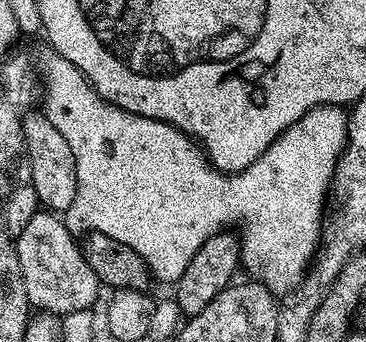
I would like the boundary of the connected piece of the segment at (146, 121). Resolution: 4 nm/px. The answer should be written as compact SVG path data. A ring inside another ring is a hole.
M47 50L43 57L38 57L37 67L41 81L42 111L49 118L49 122L53 122L53 126L57 126L57 131L64 136L65 142L69 142L69 150L73 150L73 162L77 162L77 198L73 198L73 206L69 206L69 210L62 213L61 216L63 223L67 225L67 229L71 233L90 234L92 232L100 232L101 234L109 234L109 238L117 238L117 242L125 242L125 246L133 246L133 250L137 250L137 254L141 254L141 258L145 258L152 277L158 283L160 280L161 283L171 286L181 278L181 274L185 274L185 266L189 266L189 262L193 262L193 254L197 254L197 250L201 250L201 246L205 246L205 242L209 237L215 236L228 226L231 226L227 224L236 224L239 227L237 239L239 241L239 259L242 271L244 273L247 271L251 275L248 277L252 281L263 284L279 298L286 297L299 288L323 239L323 229L325 227L325 208L323 212L323 203L326 200L328 203L329 193L332 191L335 178L335 167L339 165L339 156L343 153L343 147L347 144L349 116L342 107L324 104L322 108L309 110L300 120L293 122L293 126L286 128L271 143L269 150L265 150L265 154L261 154L261 158L257 158L257 162L253 162L240 172L228 174L219 171L218 168L212 168L211 162L207 159L203 149L190 136L186 136L180 128L174 128L172 124L167 124L164 120L145 118L144 116L133 114L129 110L121 110L117 106L110 104L108 100L101 99L93 90L89 81L77 70L77 66L73 66L73 62L61 58L54 50Z

